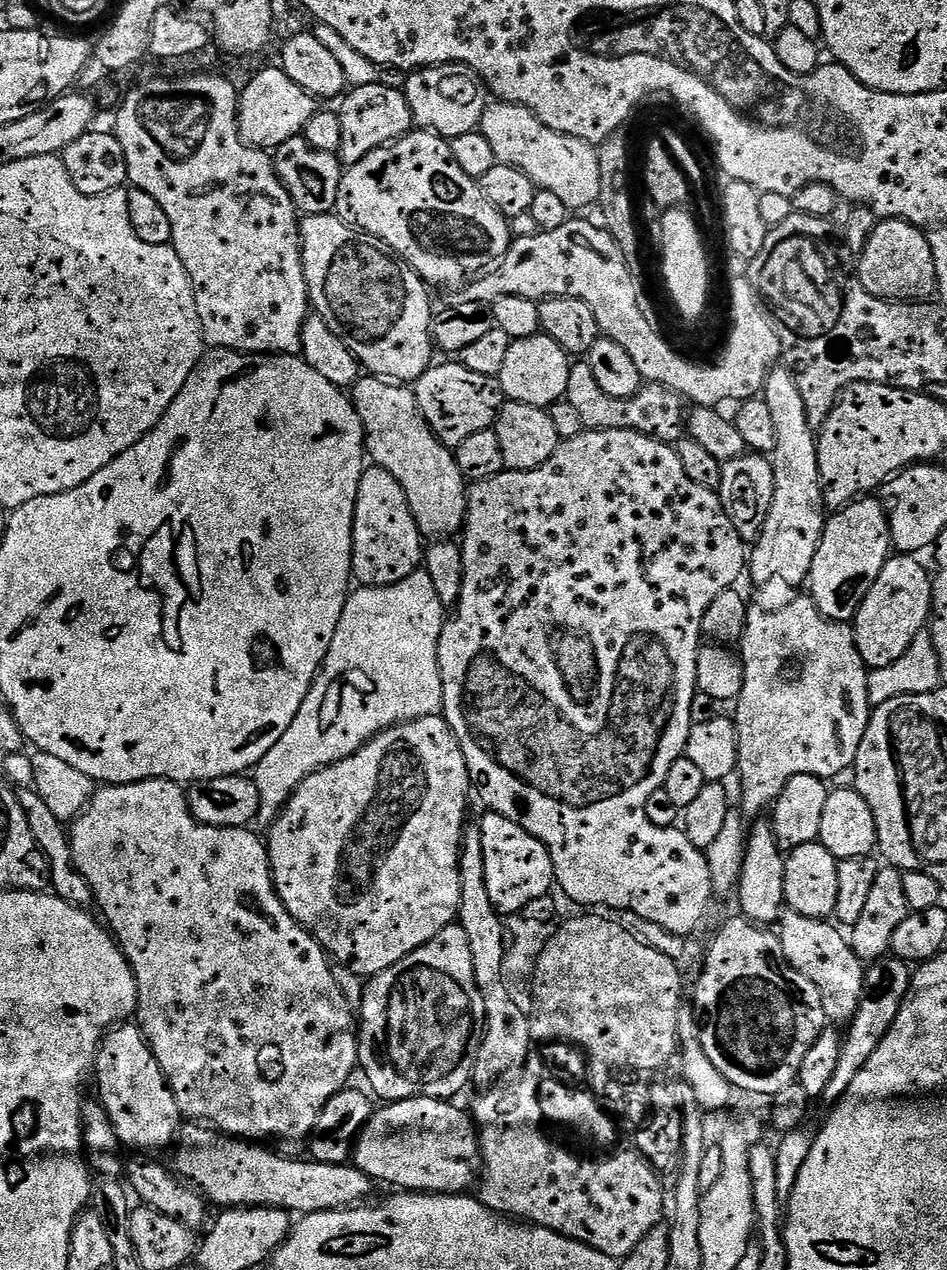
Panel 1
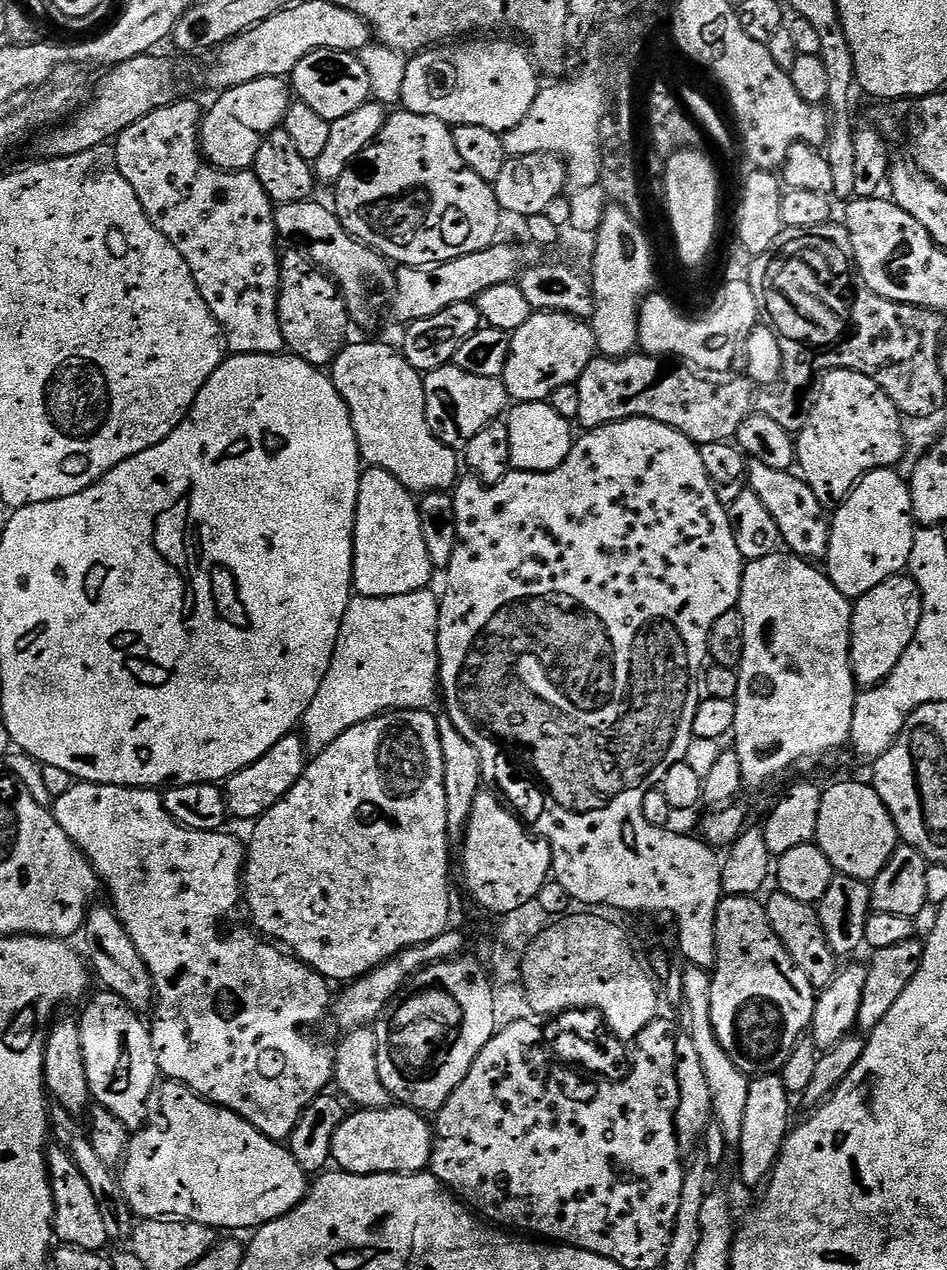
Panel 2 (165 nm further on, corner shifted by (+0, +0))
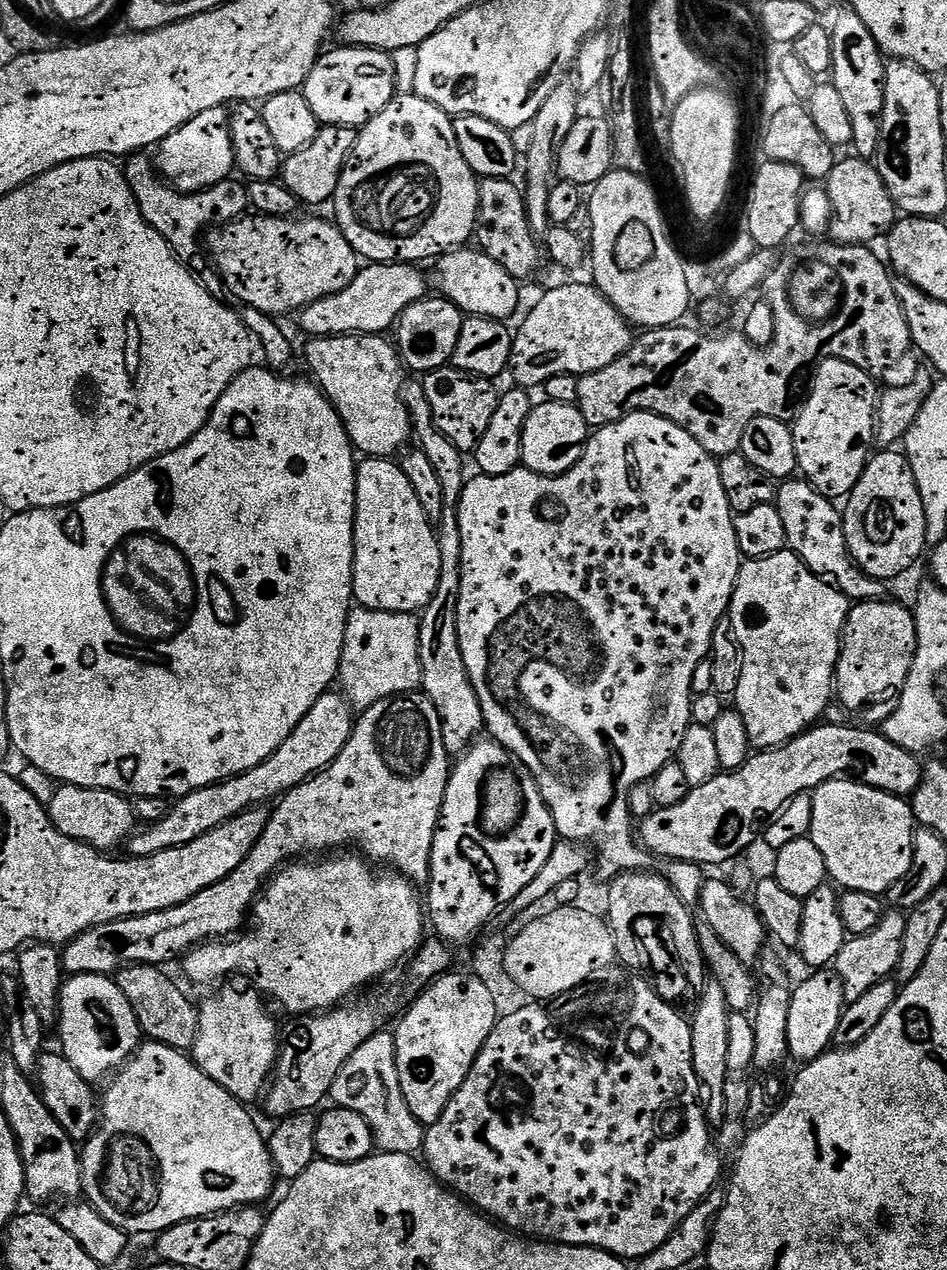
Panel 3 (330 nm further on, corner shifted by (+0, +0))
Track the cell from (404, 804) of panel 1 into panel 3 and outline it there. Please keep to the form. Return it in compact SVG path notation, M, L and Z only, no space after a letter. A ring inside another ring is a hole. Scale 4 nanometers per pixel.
M423 691L388 696L385 700L372 704L359 713L346 746L342 746L342 754L334 758L332 765L287 792L271 809L262 838L258 838L246 862L242 862L234 874L222 878L222 882L202 890L194 898L173 908L106 922L102 926L86 930L69 944L63 945L65 973L68 976L112 976L121 966L129 964L168 966L175 956L183 957L213 938L235 937L245 927L246 917L255 905L265 881L289 862L295 861L299 852L324 854L327 853L324 852L327 848L344 848L347 844L353 844L354 847L361 848L356 850L363 853L369 861L385 860L388 863L385 865L391 866L399 875L417 885L427 885L428 877L432 874L434 834L440 821L449 775L450 757L446 746L442 746L442 722L438 718L438 710L434 710L434 702L430 702Z

